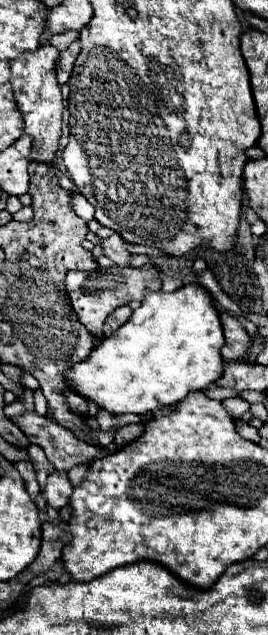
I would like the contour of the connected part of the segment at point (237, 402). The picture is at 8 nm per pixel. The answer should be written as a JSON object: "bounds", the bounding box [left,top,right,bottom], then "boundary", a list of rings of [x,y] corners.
{"bounds":[223,397,251,419],"boundary":[[[237,397],[237,399],[225,399],[225,401],[223,401],[223,407],[225,407],[225,411],[227,411],[233,419],[239,419],[243,413],[247,413],[247,411],[251,409],[251,405],[249,405],[245,399],[241,399],[241,397]]]}

